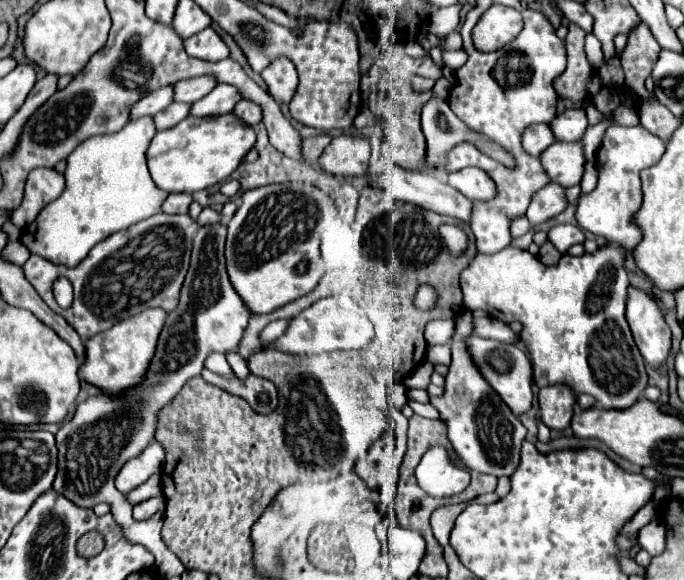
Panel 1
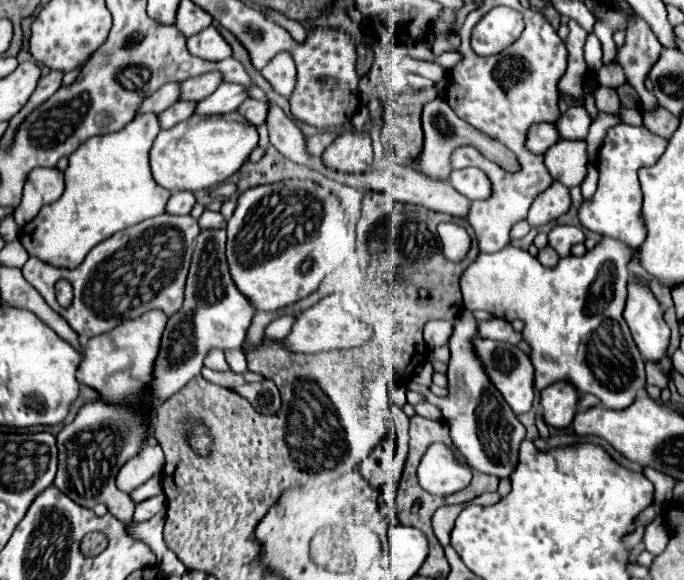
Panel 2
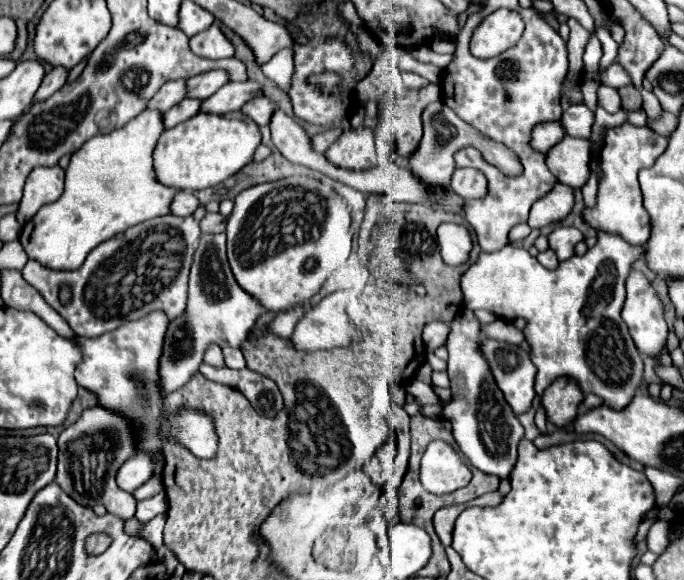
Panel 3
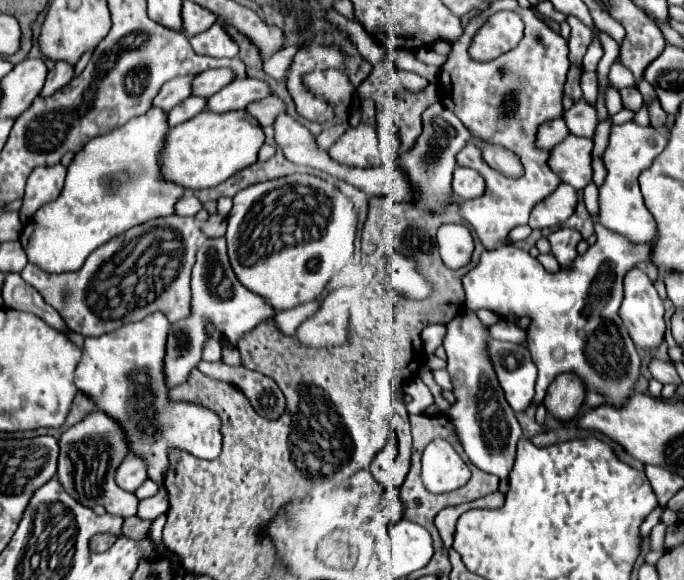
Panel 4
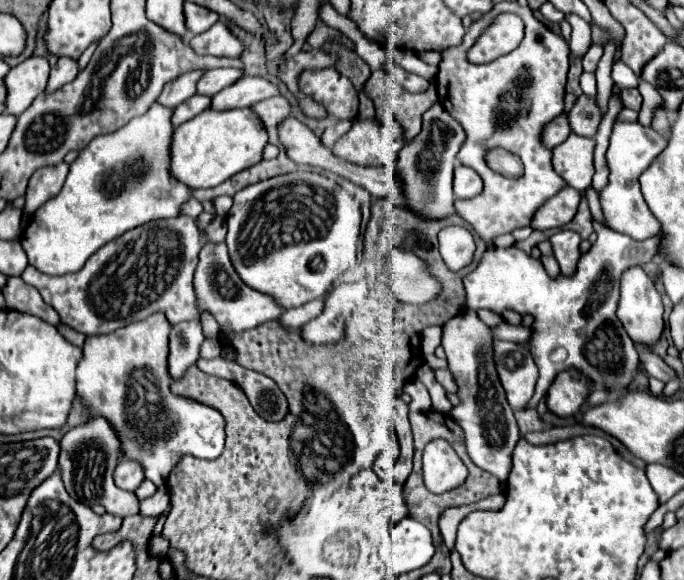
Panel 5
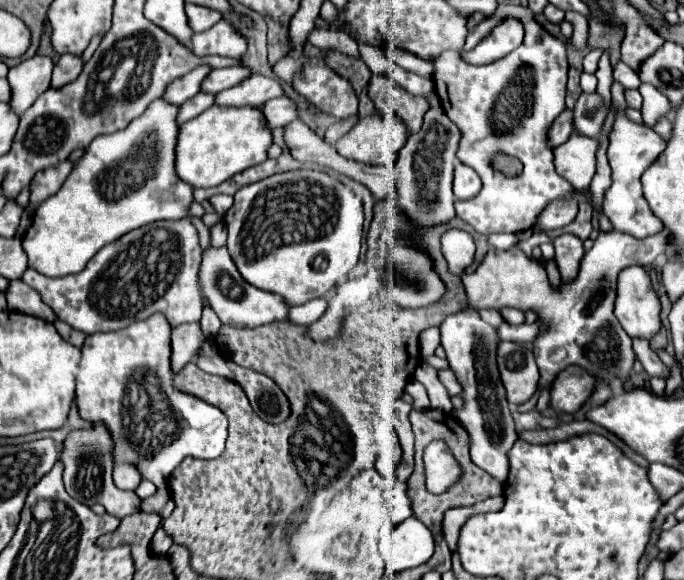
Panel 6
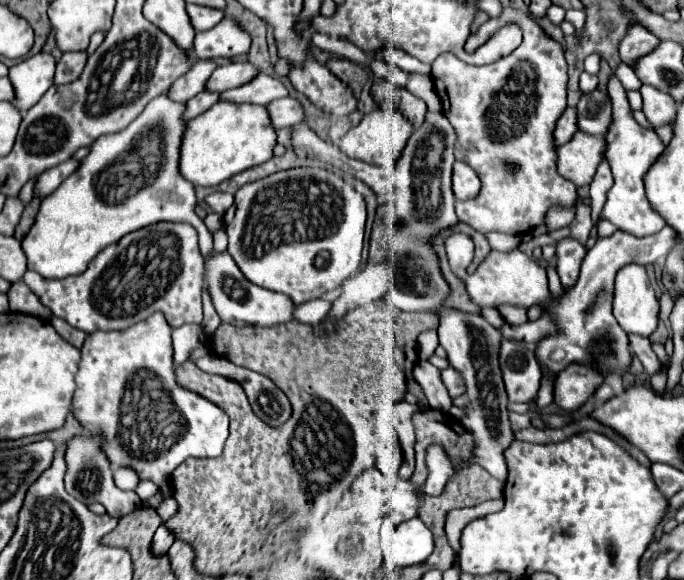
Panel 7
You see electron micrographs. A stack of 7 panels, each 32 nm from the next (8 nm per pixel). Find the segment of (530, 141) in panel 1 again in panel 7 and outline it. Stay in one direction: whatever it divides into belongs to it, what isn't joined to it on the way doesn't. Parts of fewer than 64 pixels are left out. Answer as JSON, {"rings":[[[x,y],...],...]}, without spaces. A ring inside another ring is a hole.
{"rings":[[[566,108],[562,112],[562,116],[558,118],[558,122],[556,122],[556,128],[554,128],[554,144],[556,146],[566,144],[574,136],[576,130],[578,130],[576,128],[576,108]]]}

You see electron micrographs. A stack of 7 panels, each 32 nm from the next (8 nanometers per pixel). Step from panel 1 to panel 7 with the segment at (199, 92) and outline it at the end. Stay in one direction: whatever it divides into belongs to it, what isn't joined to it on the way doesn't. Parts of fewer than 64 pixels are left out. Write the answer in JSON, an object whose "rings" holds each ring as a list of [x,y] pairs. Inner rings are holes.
{"rings":[[[236,60],[232,64],[216,68],[206,82],[206,90],[208,92],[224,92],[230,88],[238,88],[240,84],[246,84],[248,80],[252,80],[252,76],[256,76],[256,74],[258,74],[256,66],[252,66],[246,60]]]}

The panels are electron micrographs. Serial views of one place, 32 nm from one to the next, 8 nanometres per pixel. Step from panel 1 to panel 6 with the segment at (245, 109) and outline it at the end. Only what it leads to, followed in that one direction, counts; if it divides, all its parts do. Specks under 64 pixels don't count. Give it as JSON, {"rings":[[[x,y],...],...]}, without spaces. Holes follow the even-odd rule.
{"rings":[[[286,96],[280,98],[272,98],[268,102],[264,102],[262,106],[258,106],[258,110],[264,114],[266,124],[270,126],[270,130],[276,134],[276,130],[280,130],[288,120],[296,118],[296,104],[292,100],[288,100]]]}

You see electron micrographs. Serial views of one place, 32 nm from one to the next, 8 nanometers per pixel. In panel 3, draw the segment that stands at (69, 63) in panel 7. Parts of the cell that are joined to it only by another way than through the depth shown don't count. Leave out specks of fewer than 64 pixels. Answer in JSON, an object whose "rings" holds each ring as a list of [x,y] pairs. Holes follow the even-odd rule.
{"rings":[[[54,68],[54,70],[50,70],[50,72],[44,76],[44,80],[42,80],[42,84],[40,84],[38,92],[34,94],[32,104],[36,104],[36,102],[42,102],[42,100],[50,98],[50,96],[60,88],[60,86],[64,86],[66,76],[68,76],[68,70],[66,70],[66,68]]]}

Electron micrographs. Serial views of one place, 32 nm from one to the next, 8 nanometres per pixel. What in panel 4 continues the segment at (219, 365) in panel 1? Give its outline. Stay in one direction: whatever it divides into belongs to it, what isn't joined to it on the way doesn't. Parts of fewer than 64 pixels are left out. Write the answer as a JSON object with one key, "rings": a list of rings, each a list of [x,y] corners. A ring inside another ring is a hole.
{"rings":[[[214,339],[208,340],[202,352],[202,359],[208,362],[218,362],[222,359],[222,346]]]}

